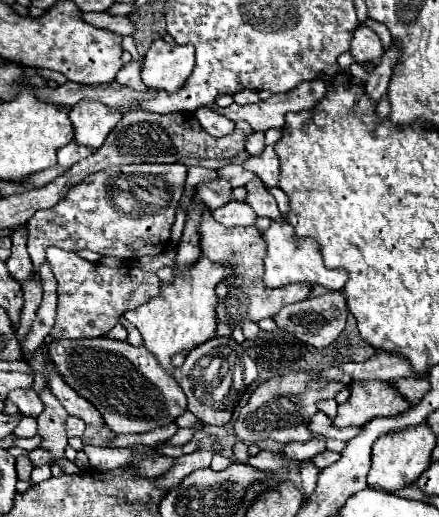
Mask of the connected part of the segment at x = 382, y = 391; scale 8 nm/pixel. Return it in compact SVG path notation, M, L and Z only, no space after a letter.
M350 382L350 398L338 406L338 416L334 418L334 426L364 426L376 416L398 416L410 408L410 402L402 398L402 394L394 394L386 382Z

